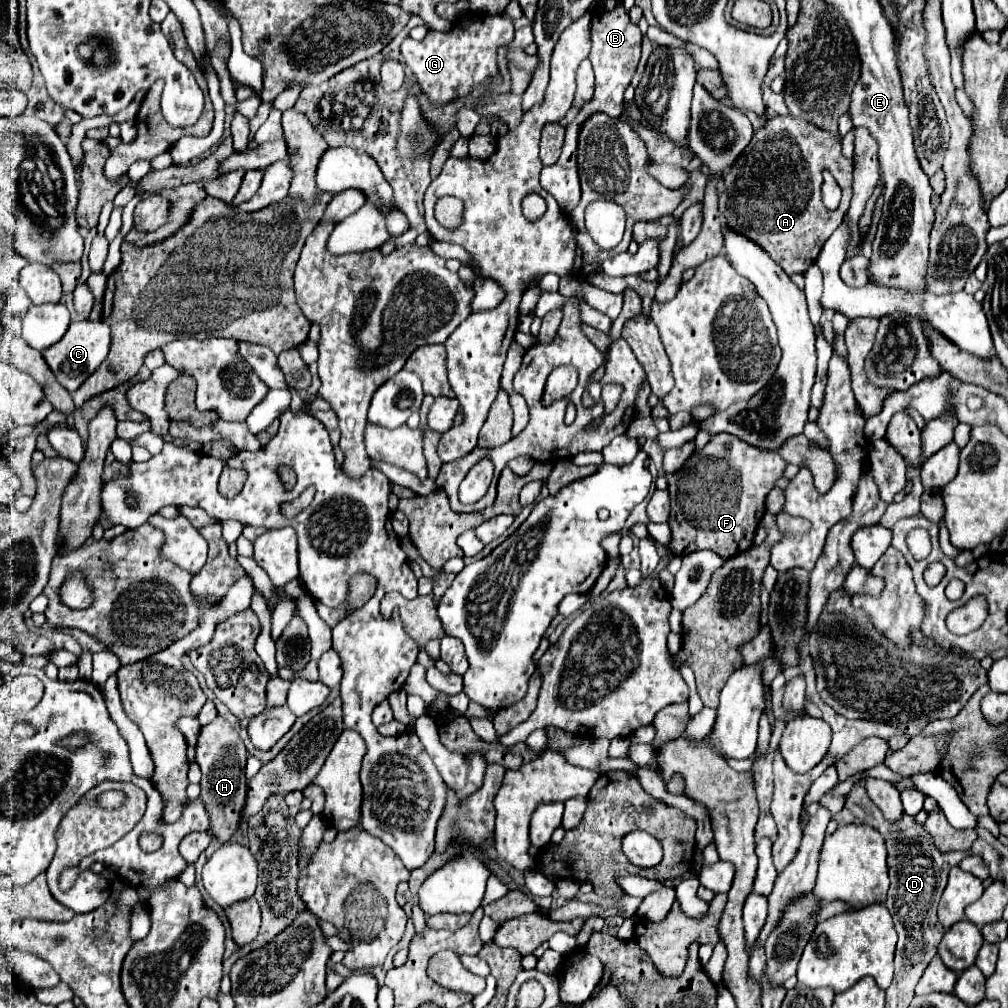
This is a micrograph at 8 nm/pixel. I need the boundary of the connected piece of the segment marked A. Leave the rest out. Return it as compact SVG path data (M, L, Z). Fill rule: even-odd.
M777 115L755 131L741 159L725 171L719 213L725 227L741 231L771 255L787 275L805 273L815 263L823 243L841 225L853 183L853 163L841 155L841 137L821 131L803 119ZM823 169L829 169L843 189L841 205L829 211L821 201Z

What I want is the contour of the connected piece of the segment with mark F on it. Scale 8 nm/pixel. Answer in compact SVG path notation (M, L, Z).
M717 433L713 439L701 449L699 453L693 453L685 467L681 471L675 471L673 475L667 475L667 491L671 497L671 543L669 551L673 555L685 557L699 549L711 549L723 559L731 559L737 553L747 551L753 545L753 535L759 525L759 521L765 515L765 497L775 487L775 481L783 477L785 471L785 459L781 459L779 453L773 451L757 451L757 447L751 447L749 443L743 443L741 439L735 439L733 435Z

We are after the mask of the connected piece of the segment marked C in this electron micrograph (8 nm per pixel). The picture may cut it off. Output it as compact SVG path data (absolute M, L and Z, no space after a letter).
M79 321L79 323L71 323L67 333L63 335L63 339L59 343L55 343L53 347L43 351L43 357L47 361L47 365L51 367L55 379L69 391L77 391L85 379L105 361L107 353L109 353L109 325L103 321Z

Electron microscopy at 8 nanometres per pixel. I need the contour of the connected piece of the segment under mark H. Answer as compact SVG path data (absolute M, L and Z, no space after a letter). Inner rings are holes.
M217 715L209 725L201 727L199 741L195 745L195 763L199 763L203 771L201 801L205 803L211 817L211 835L221 839L223 843L229 841L229 837L235 833L241 821L241 811L247 795L245 759L247 759L247 749L239 733L221 715Z

